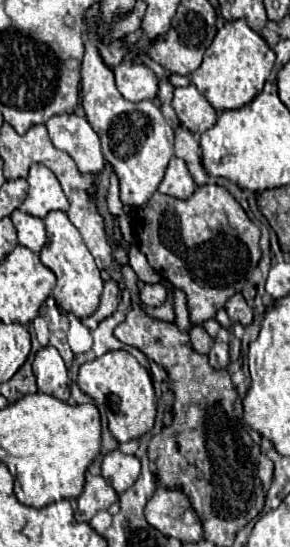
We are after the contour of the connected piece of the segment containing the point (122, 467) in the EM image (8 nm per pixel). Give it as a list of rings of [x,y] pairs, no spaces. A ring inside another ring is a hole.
[[[113,450],[103,458],[101,474],[115,488],[117,494],[123,494],[139,478],[141,464],[135,456],[123,454],[121,450]]]

